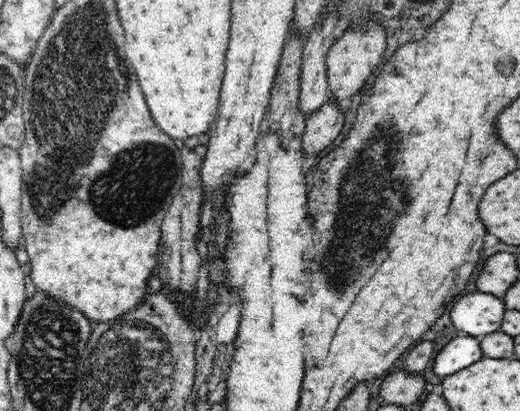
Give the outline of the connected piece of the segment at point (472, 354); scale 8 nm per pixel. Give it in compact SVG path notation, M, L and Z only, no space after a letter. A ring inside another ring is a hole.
M461 334L452 339L435 356L434 370L439 376L449 376L459 372L483 358L483 351L479 344L480 338Z

